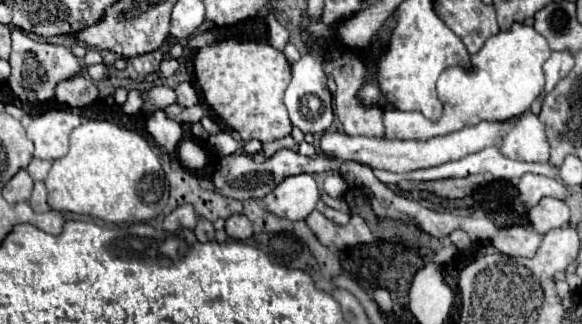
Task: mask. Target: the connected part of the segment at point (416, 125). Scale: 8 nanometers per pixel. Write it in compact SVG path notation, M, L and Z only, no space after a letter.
M512 23L508 31L490 37L484 47L472 55L472 71L450 67L438 79L438 95L444 103L442 117L432 123L426 117L408 117L406 111L384 109L384 139L418 139L426 141L436 135L446 135L478 121L510 121L526 113L536 97L544 91L544 61L552 55L546 39L534 27Z

